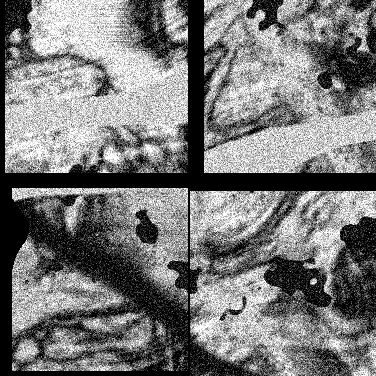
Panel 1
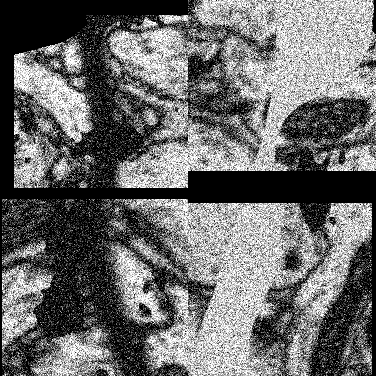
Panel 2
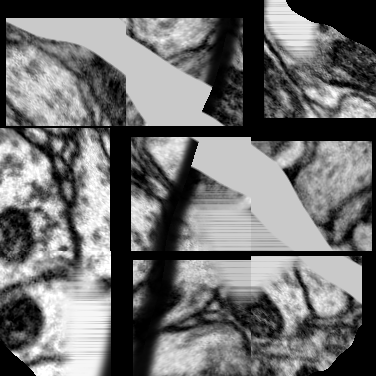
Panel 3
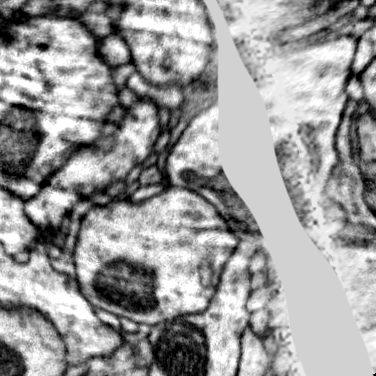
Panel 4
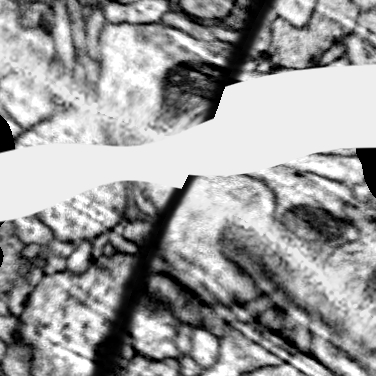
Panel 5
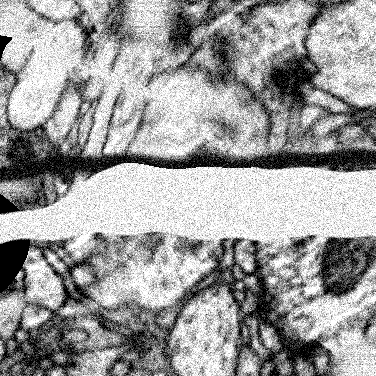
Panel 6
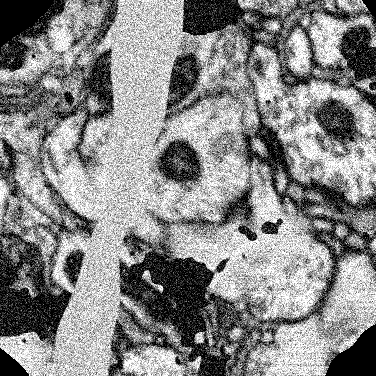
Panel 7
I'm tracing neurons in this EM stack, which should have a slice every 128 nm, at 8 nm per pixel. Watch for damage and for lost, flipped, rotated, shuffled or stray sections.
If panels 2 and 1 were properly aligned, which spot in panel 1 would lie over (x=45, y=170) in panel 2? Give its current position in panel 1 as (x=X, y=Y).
(x=155, y=335)

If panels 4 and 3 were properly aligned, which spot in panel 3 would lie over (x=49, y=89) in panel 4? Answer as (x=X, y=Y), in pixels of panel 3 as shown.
(x=28, y=193)

